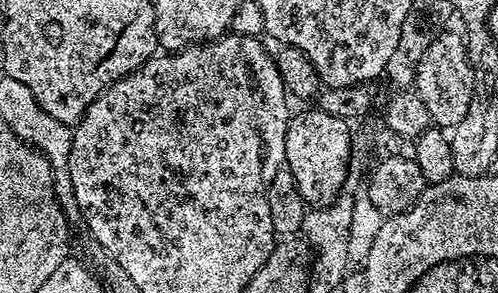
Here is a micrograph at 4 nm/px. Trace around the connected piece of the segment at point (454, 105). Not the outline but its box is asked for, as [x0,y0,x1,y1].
[415,32,474,128]

